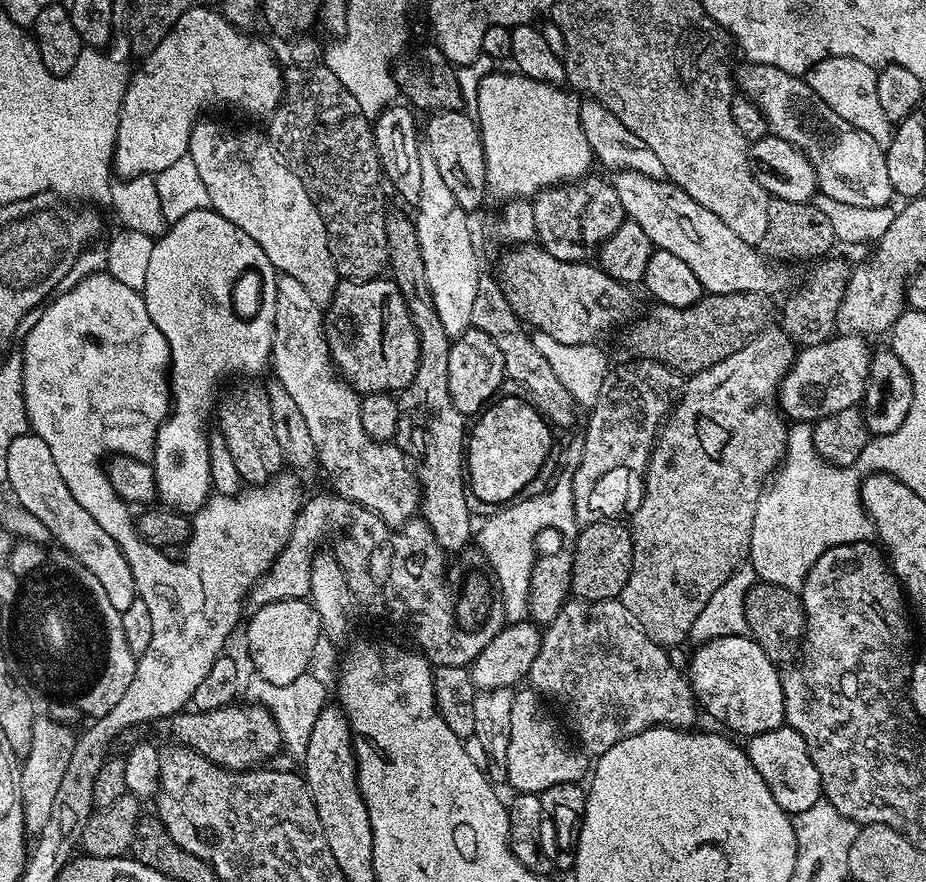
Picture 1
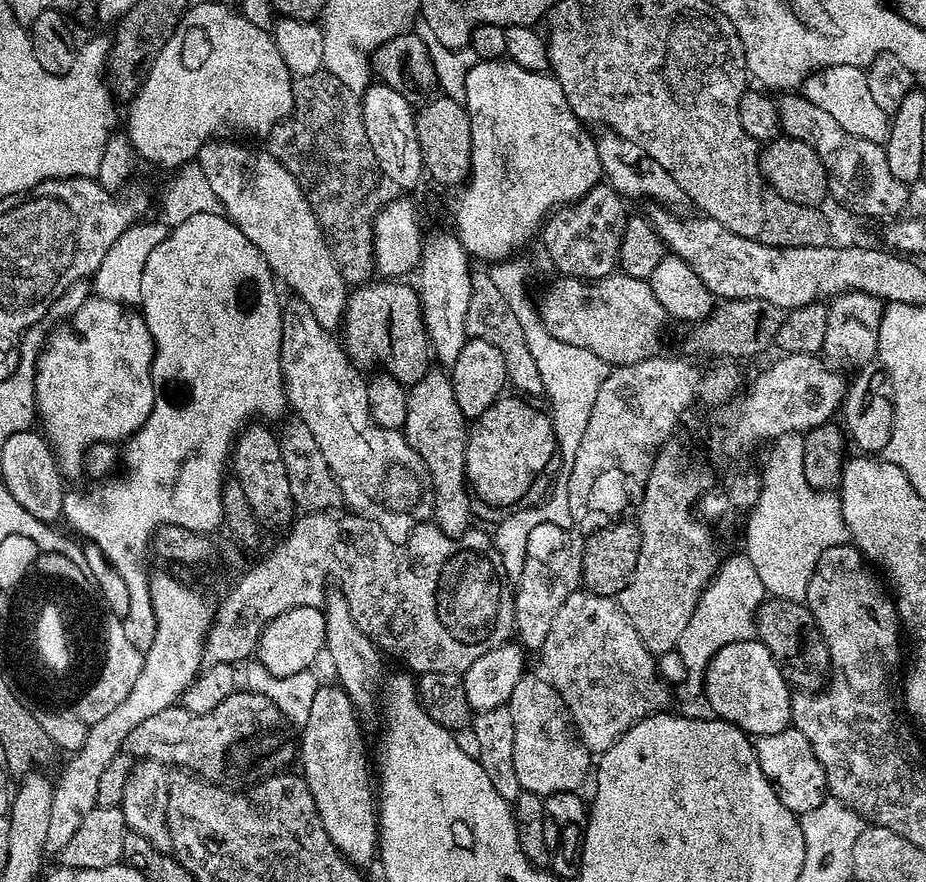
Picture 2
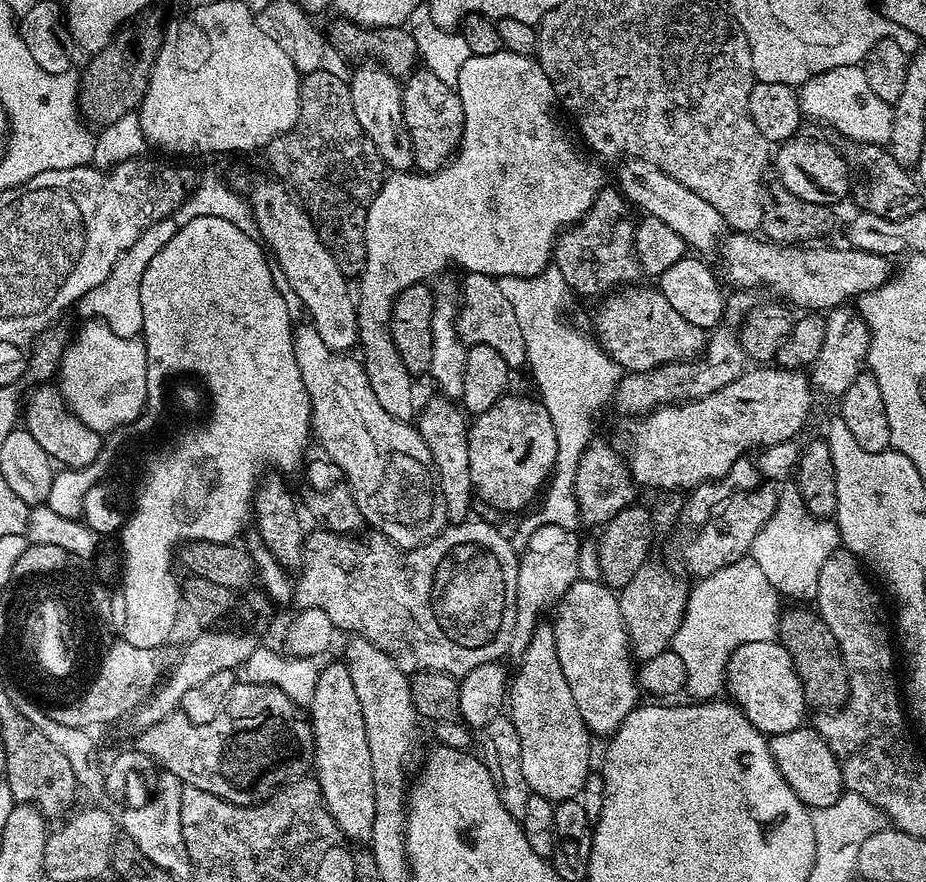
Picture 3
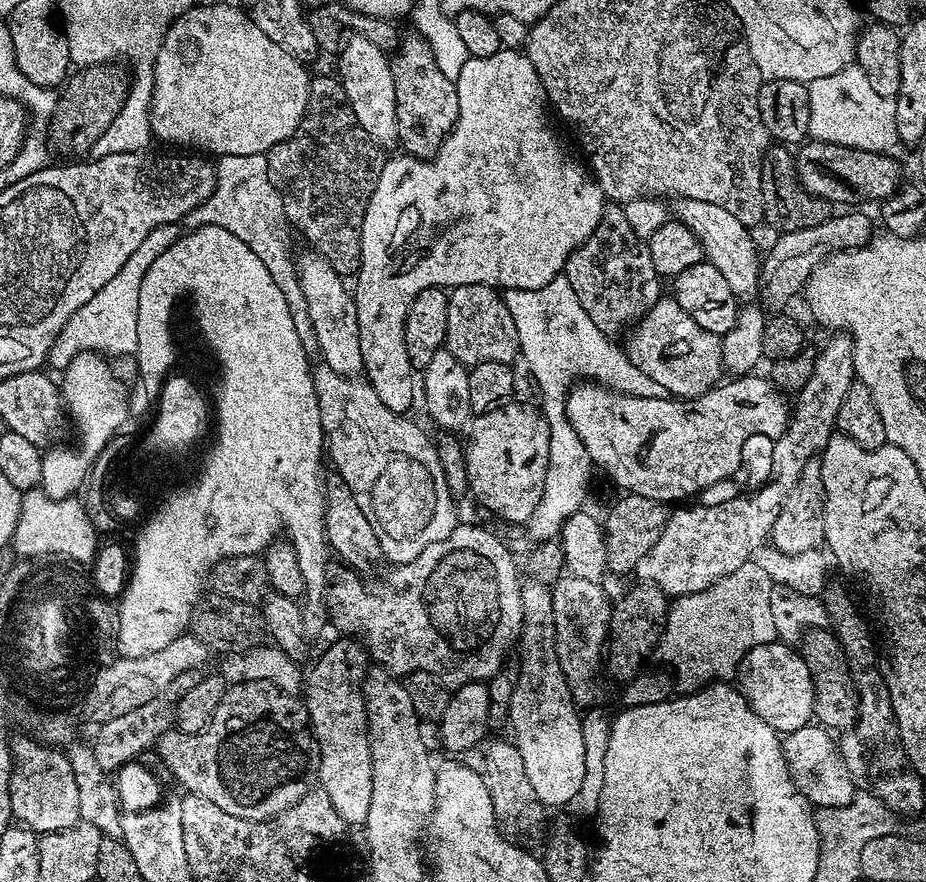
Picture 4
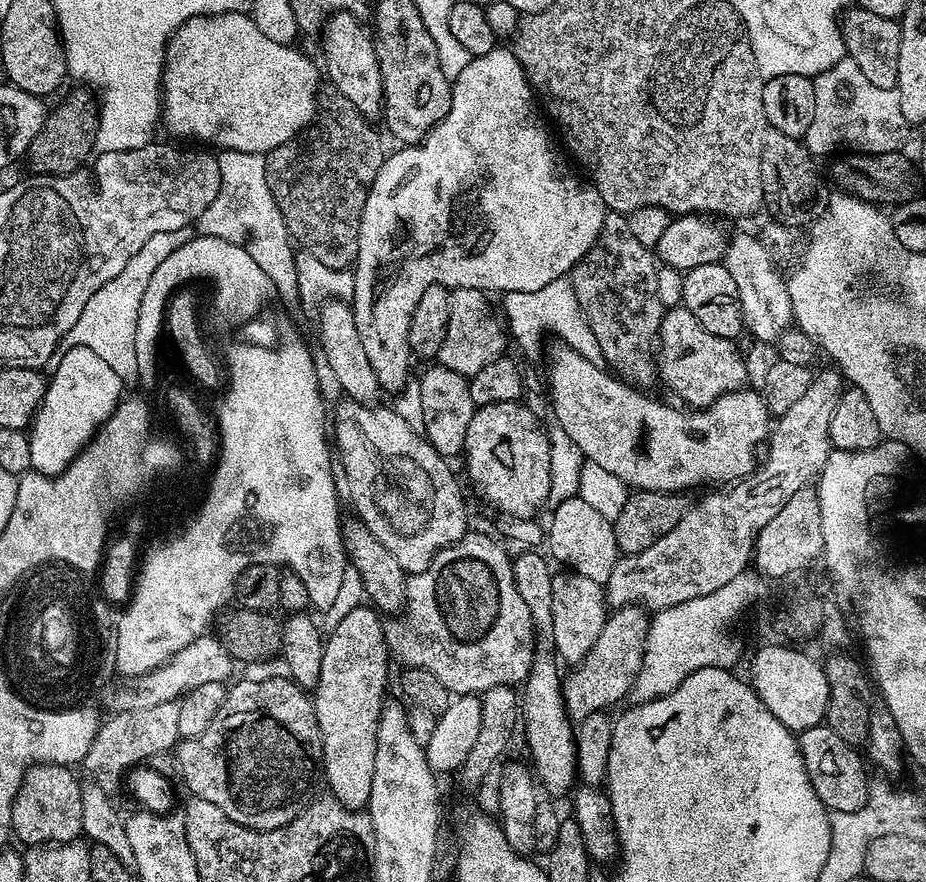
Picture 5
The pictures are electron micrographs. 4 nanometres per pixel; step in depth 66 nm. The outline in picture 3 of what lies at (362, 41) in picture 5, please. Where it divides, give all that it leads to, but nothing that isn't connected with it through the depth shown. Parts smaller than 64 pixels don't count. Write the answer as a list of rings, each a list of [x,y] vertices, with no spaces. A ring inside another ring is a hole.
[[[367,62],[350,76],[348,89],[354,102],[354,115],[358,118],[358,126],[374,142],[374,150],[382,158],[385,169],[392,172],[407,172],[414,165],[414,146],[410,142],[410,134],[404,121],[402,106],[402,84],[397,77],[391,76],[387,70],[375,62]]]

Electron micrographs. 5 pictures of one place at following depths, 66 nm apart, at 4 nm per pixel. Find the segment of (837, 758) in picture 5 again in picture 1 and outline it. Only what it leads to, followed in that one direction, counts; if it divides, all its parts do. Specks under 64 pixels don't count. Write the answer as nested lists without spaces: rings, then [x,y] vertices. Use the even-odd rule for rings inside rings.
[[[781,726],[747,737],[746,751],[754,770],[762,774],[762,782],[766,782],[766,786],[774,794],[774,802],[778,802],[784,812],[795,814],[810,810],[814,802],[821,800],[818,766],[814,766],[810,750],[806,750],[806,742],[802,742],[802,734],[798,734],[798,730]]]

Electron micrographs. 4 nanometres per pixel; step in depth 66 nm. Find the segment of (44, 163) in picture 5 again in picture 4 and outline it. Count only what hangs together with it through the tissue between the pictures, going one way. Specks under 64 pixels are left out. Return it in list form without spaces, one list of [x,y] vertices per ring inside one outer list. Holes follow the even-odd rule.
[[[96,64],[93,68],[80,68],[73,71],[59,89],[56,109],[50,121],[53,136],[51,139],[54,144],[56,139],[57,146],[72,155],[69,157],[87,157],[92,151],[94,142],[98,142],[98,138],[106,134],[110,122],[114,122],[118,110],[122,110],[128,97],[130,80],[127,75],[122,76],[114,69],[112,64]]]

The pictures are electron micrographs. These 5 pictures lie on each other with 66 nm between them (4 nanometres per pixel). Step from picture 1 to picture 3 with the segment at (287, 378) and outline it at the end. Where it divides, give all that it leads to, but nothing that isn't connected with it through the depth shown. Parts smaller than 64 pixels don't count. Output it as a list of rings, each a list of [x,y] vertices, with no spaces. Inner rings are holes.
[[[304,322],[301,328],[299,325],[292,333],[292,341],[298,374],[302,376],[302,386],[312,407],[315,443],[324,448],[342,470],[349,488],[356,495],[358,510],[362,510],[365,521],[397,548],[407,550],[433,540],[439,532],[444,531],[449,519],[446,498],[442,498],[440,471],[434,466],[434,458],[426,442],[420,437],[419,427],[407,420],[390,418],[390,414],[382,410],[374,390],[370,390],[370,378],[366,378],[363,363],[355,355],[336,352],[326,346],[311,323]]]

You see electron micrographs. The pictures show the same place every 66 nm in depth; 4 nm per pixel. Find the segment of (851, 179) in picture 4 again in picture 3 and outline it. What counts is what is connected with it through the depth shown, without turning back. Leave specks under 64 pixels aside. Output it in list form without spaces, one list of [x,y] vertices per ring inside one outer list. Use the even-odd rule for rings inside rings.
[[[797,134],[785,140],[774,152],[774,168],[776,164],[775,179],[790,190],[802,202],[814,202],[836,206],[836,203],[848,192],[848,172],[850,165],[844,159],[841,149],[819,140],[816,136],[804,136]]]

